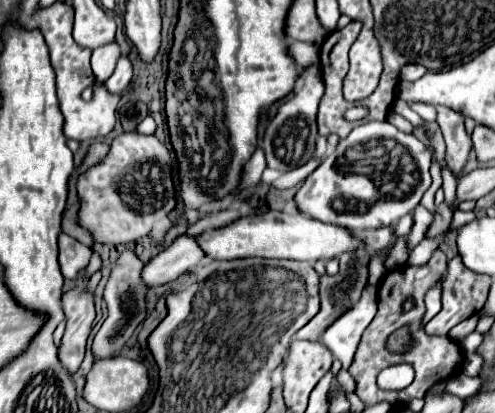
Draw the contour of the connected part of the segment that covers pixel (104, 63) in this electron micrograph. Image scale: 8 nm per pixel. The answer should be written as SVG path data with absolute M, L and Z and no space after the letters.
M109 42L109 44L103 44L101 48L95 48L93 50L91 70L97 76L97 80L105 82L113 74L119 54L121 54L121 48L119 48L117 42Z

